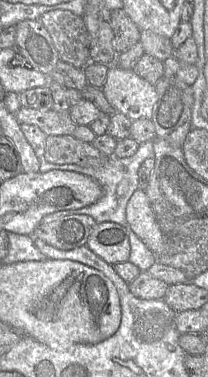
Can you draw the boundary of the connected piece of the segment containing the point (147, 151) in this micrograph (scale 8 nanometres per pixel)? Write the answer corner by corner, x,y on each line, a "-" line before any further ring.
146,141
139,144
136,153
130,157
117,158
110,156
105,165
97,168
82,167
75,164
53,164
47,161
40,161
40,172
50,170
72,171
91,177
99,183
103,190
102,196
93,204
79,209
61,210
44,216
41,223
48,223
59,218
64,218
70,215
89,215
99,223
113,222
124,227
128,226
126,219
126,207
132,194
140,187
139,167
147,158
154,158
153,141

